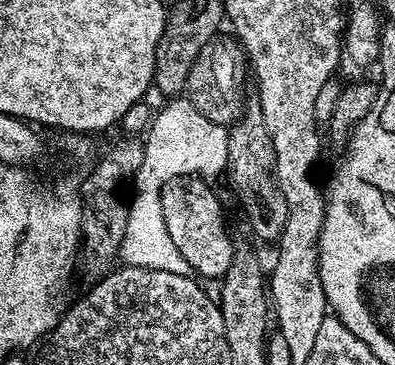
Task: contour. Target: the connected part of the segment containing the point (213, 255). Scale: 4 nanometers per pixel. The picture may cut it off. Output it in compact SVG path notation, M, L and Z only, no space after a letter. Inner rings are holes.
M178 176L164 183L161 196L168 235L172 235L172 243L176 243L180 255L188 259L191 270L199 278L222 279L232 266L235 242L230 239L230 233L226 230L224 206L219 201L211 182L203 180L201 176Z

